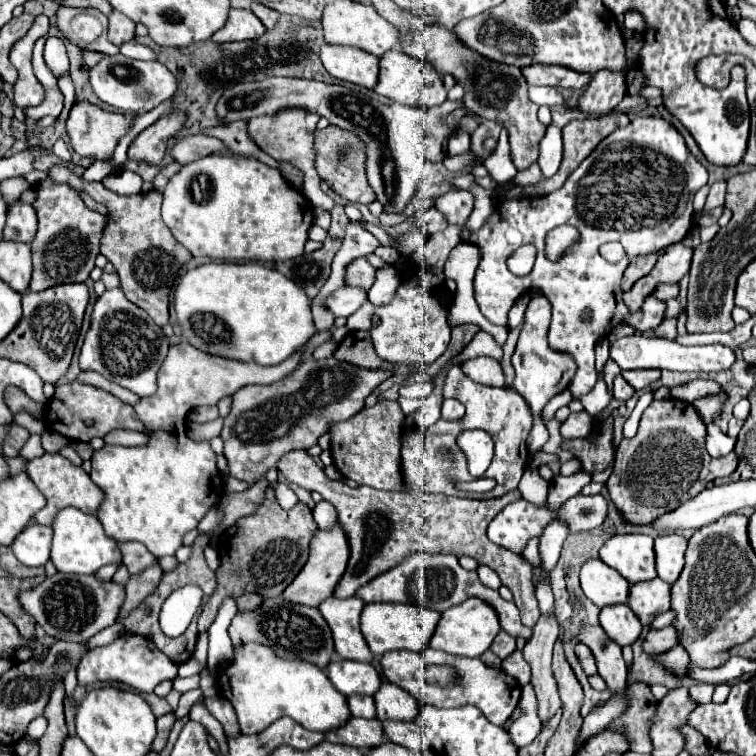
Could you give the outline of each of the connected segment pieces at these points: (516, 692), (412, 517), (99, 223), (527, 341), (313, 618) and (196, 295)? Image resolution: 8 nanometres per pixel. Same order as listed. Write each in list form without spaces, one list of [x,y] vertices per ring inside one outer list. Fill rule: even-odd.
[[[425,648],[423,652],[391,650],[391,652],[383,654],[381,668],[383,668],[385,678],[389,682],[401,686],[403,690],[407,690],[419,702],[419,706],[431,704],[435,708],[457,708],[465,706],[465,704],[473,704],[495,726],[503,726],[509,720],[509,716],[513,714],[513,710],[517,708],[517,702],[521,698],[521,686],[515,682],[515,678],[505,674],[501,668],[485,666],[479,658],[457,658],[453,654],[443,654],[441,650],[431,650],[431,648]],[[431,664],[451,666],[457,674],[455,682],[447,684],[447,686],[429,684],[429,680],[425,678],[425,670]]]
[[[293,450],[281,456],[277,462],[277,470],[285,474],[285,478],[301,488],[315,490],[323,496],[323,500],[331,502],[339,514],[339,522],[347,532],[351,558],[343,578],[339,580],[333,596],[349,598],[353,596],[363,584],[379,576],[381,572],[389,570],[405,556],[413,552],[435,552],[435,554],[455,554],[471,556],[479,564],[493,568],[503,586],[507,586],[513,596],[515,604],[521,610],[521,622],[527,628],[533,628],[539,620],[539,606],[535,598],[535,588],[531,584],[533,568],[525,558],[519,554],[511,554],[507,548],[495,546],[487,538],[489,522],[511,502],[519,500],[519,490],[503,494],[491,500],[465,500],[457,496],[439,496],[427,492],[381,492],[367,486],[349,488],[341,480],[329,480],[325,472],[315,464],[315,460],[305,450]]]
[[[45,178],[37,186],[37,200],[33,208],[37,210],[39,228],[31,240],[33,254],[33,276],[29,282],[29,292],[47,290],[59,284],[85,282],[89,272],[95,268],[95,258],[99,254],[99,240],[105,226],[105,216],[89,210],[79,198],[77,190],[69,184],[59,184],[51,178]]]
[[[533,296],[529,306],[527,306],[527,312],[525,312],[525,322],[523,322],[523,328],[521,328],[521,334],[519,334],[519,340],[517,340],[515,354],[511,358],[511,364],[515,368],[513,388],[519,394],[523,394],[523,398],[529,402],[529,406],[533,410],[533,418],[535,418],[533,428],[531,428],[529,438],[527,438],[527,446],[529,446],[531,452],[541,450],[541,446],[549,438],[549,432],[547,432],[545,424],[541,422],[541,418],[539,418],[543,406],[547,404],[547,400],[551,396],[563,392],[571,384],[571,378],[575,376],[575,370],[577,370],[575,360],[571,358],[571,354],[557,352],[549,346],[549,342],[547,342],[549,322],[551,322],[551,304],[543,296]]]
[[[281,596],[265,598],[257,610],[237,612],[237,616],[231,620],[231,626],[229,626],[229,636],[237,646],[243,642],[259,642],[259,632],[267,636],[275,654],[285,660],[305,660],[319,668],[325,668],[331,656],[335,654],[331,630],[323,620],[323,616],[319,616],[319,610],[311,606],[287,602]]]
[[[207,262],[187,270],[173,294],[185,340],[209,354],[273,366],[313,336],[311,300],[281,272],[257,262]]]

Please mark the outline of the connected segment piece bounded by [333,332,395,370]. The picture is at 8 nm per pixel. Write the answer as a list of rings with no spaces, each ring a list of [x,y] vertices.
[[[349,332],[333,356],[337,360],[353,362],[355,366],[361,368],[389,368],[389,370],[395,368],[391,362],[377,356],[371,336],[367,332]]]

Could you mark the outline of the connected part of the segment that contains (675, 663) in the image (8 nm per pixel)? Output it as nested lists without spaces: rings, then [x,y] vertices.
[[[675,646],[667,654],[659,654],[655,660],[659,660],[663,666],[667,666],[669,670],[673,670],[679,676],[685,676],[685,670],[689,668],[689,662],[691,662],[687,658],[687,652],[681,646]]]

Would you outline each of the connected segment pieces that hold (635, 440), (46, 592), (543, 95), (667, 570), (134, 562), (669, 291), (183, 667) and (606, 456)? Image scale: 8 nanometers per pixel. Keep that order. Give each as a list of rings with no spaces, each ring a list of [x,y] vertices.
[[[665,398],[655,400],[641,416],[639,430],[631,440],[621,440],[615,452],[615,468],[613,474],[607,480],[607,490],[613,500],[613,504],[623,512],[625,520],[631,524],[647,524],[657,520],[659,516],[673,512],[683,502],[691,500],[699,492],[707,488],[709,482],[713,482],[717,476],[731,476],[739,464],[739,458],[735,452],[727,454],[725,458],[711,458],[705,450],[705,422],[697,414],[695,406],[683,400]]]
[[[63,574],[45,578],[39,586],[19,594],[21,608],[55,640],[85,642],[103,628],[115,624],[123,604],[123,586],[109,580],[103,582],[95,574]]]
[[[529,86],[529,98],[535,102],[535,104],[549,104],[549,106],[553,106],[553,104],[559,104],[559,106],[563,106],[563,108],[571,108],[567,102],[565,102],[565,98],[557,92],[557,88],[553,88],[553,86]]]
[[[661,534],[655,538],[655,554],[657,554],[657,576],[669,584],[673,584],[683,570],[683,556],[687,550],[689,538],[681,534]]]
[[[117,542],[121,554],[123,554],[123,566],[127,566],[127,570],[131,574],[135,574],[135,570],[143,570],[143,566],[151,566],[151,562],[155,562],[155,558],[149,554],[149,550],[139,544],[139,542]]]
[[[659,284],[659,286],[657,286],[657,290],[653,292],[653,296],[655,296],[657,300],[661,300],[661,302],[667,302],[667,300],[675,298],[675,296],[677,296],[677,292],[679,292],[679,286],[667,286],[667,284]]]
[[[187,660],[183,664],[179,664],[179,676],[185,678],[185,676],[193,676],[193,674],[199,674],[203,670],[203,664],[199,664],[197,660]]]
[[[611,418],[607,422],[603,422],[601,426],[597,426],[597,440],[595,442],[587,442],[583,440],[565,440],[563,448],[571,450],[573,456],[577,456],[583,462],[583,470],[593,474],[595,470],[605,470],[609,466],[609,462],[613,460],[613,426],[611,426]]]

